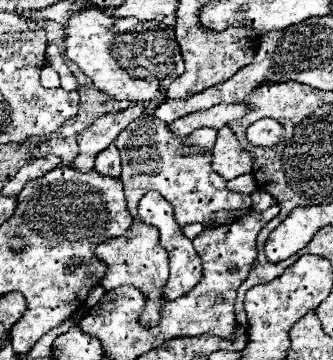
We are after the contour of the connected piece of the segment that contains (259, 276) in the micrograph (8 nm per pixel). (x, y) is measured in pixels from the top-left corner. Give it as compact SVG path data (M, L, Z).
M298 251L294 257L288 257L286 261L280 261L280 263L270 263L268 259L258 259L258 261L256 261L256 265L254 265L252 271L250 271L250 277L248 277L248 279L240 285L240 289L238 289L238 299L236 299L236 321L238 321L238 325L246 327L246 317L242 317L242 303L244 303L246 291L248 291L250 287L258 285L258 283L268 283L268 281L280 277L280 275L284 273L284 269L290 267L300 255L302 255L302 251Z

